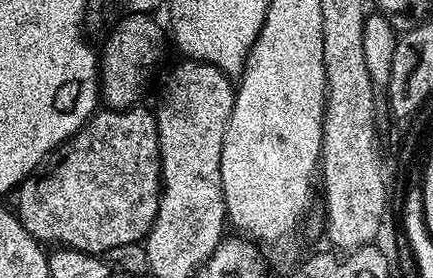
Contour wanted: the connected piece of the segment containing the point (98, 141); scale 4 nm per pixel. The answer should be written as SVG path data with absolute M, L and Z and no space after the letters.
M138 105L127 110L96 110L91 120L72 139L63 144L54 156L55 164L51 168L48 166L38 178L25 179L19 184L19 220L40 244L55 243L51 245L71 247L74 251L102 256L109 249L117 249L117 245L146 240L159 212L159 192L163 190L163 174L159 164L155 112L151 109L146 111L144 107Z

